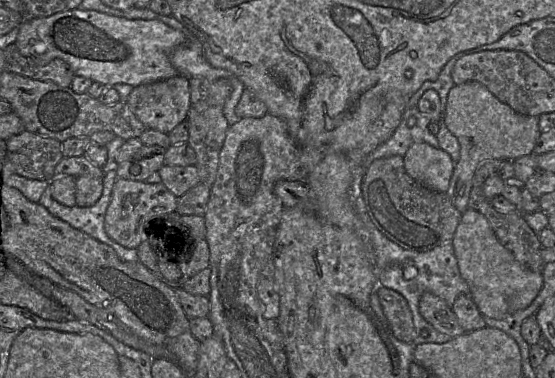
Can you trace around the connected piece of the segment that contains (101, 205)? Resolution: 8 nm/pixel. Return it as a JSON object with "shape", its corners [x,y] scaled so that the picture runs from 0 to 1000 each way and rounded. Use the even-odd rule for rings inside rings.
{"shape":[[[209,439],[184,447],[187,447],[186,505],[180,526],[168,545],[142,548],[135,542],[132,548],[123,548],[108,540],[94,519],[92,484],[76,513],[68,537],[77,542],[95,571],[204,656],[220,688],[247,693],[250,685],[245,659],[223,656],[204,638],[189,614],[189,566],[200,529],[205,484],[213,474],[213,466]]]}

